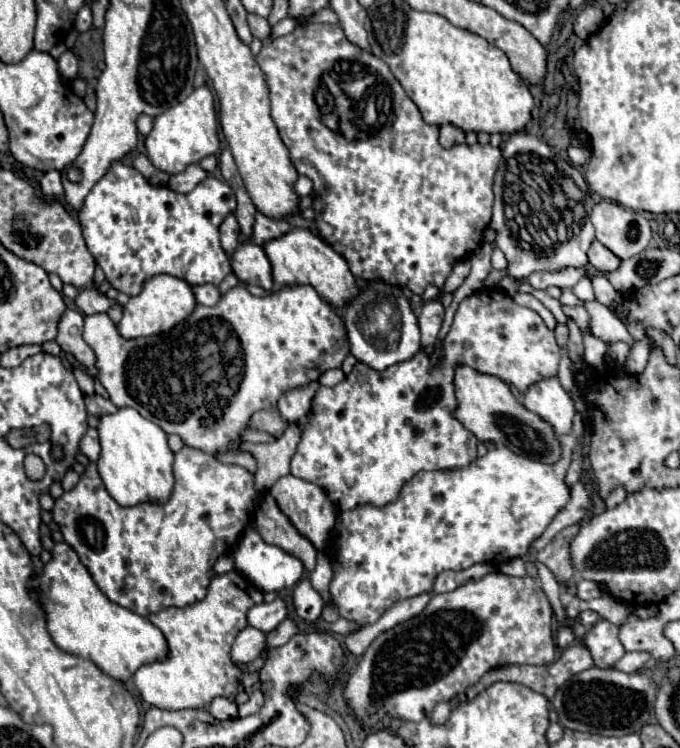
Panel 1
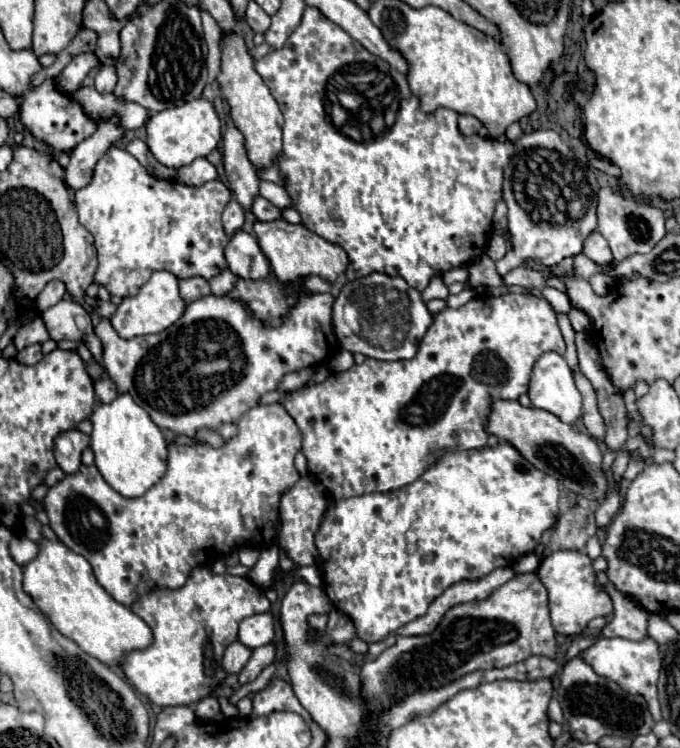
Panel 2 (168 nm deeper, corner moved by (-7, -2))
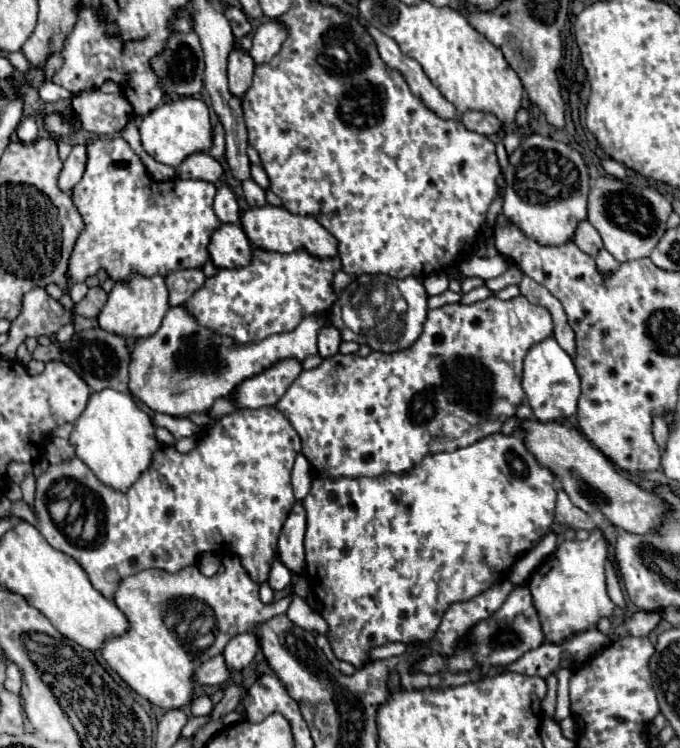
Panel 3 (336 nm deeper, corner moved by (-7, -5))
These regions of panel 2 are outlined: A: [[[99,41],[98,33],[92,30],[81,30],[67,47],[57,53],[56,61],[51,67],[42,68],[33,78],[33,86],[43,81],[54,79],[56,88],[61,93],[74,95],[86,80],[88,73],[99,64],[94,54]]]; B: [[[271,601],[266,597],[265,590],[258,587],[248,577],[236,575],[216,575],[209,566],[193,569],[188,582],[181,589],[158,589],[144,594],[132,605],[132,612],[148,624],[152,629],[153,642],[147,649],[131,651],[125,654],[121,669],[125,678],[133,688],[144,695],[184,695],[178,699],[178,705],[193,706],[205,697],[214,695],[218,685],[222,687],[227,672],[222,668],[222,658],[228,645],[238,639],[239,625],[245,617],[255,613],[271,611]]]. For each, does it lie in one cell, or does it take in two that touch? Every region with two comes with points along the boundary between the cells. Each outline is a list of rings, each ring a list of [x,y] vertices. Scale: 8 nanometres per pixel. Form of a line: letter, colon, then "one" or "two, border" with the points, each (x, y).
A: two, border (93, 53), (81, 52), (53, 78)
B: one

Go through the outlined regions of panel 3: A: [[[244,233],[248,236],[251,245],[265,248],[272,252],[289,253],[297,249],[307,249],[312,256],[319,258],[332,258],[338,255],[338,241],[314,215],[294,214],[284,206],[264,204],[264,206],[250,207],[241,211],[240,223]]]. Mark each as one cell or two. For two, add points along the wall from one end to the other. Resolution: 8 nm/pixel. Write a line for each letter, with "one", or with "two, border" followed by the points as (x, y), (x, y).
A: one

